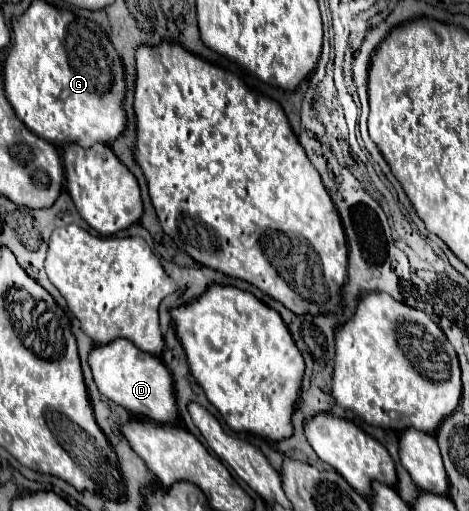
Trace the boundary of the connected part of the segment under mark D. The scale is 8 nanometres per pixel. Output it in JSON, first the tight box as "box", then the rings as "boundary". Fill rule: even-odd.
{"box":[89,339,179,425],"boundary":[[[115,339],[107,345],[93,347],[89,353],[89,367],[99,391],[109,401],[161,425],[173,425],[179,421],[177,401],[173,399],[173,377],[169,375],[169,369],[161,363],[161,359],[137,349],[129,339]]]}

